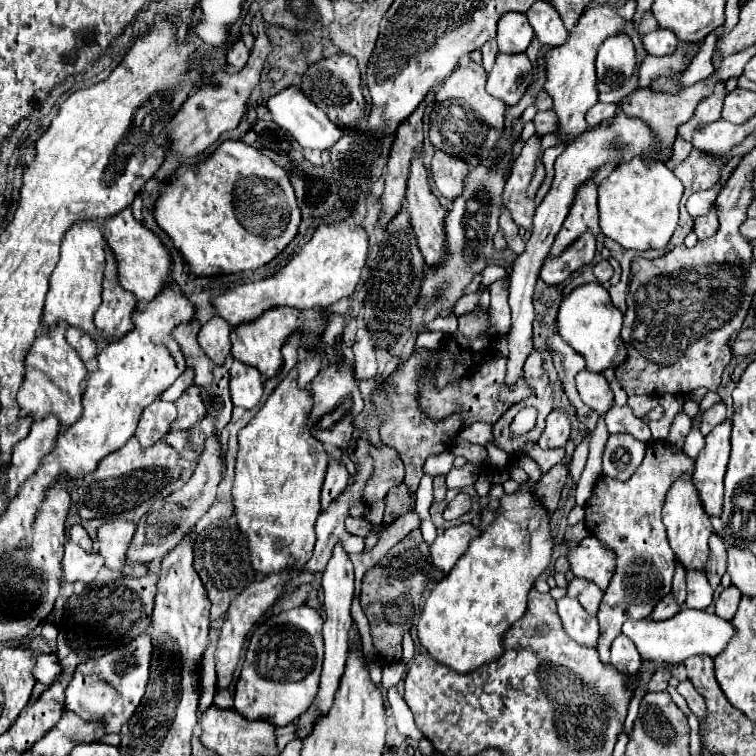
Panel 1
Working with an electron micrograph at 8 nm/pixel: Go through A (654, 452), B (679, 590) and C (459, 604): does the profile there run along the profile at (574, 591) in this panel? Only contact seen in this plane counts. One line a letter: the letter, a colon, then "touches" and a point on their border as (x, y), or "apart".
A: touches (599, 603)
B: apart
C: apart

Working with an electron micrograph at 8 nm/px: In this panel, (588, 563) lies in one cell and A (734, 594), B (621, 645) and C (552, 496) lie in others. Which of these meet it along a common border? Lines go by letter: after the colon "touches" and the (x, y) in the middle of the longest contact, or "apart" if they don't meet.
A: apart
B: apart
C: apart

